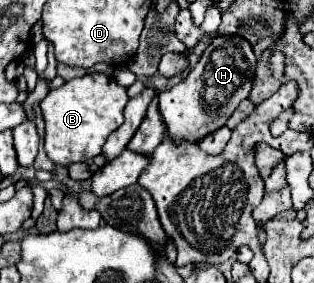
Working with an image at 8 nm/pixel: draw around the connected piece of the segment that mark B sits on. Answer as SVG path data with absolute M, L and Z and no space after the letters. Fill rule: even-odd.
M90 73L72 81L66 81L62 87L52 89L48 97L40 103L46 135L44 135L44 149L54 163L72 165L84 163L102 153L102 145L106 137L116 131L124 121L124 107L130 101L126 87L118 85L114 77L104 73Z

